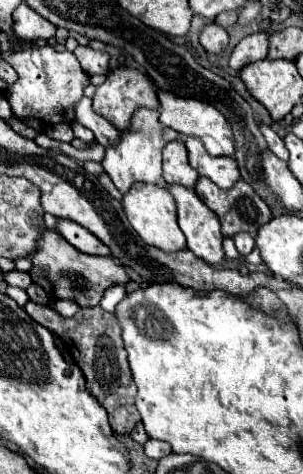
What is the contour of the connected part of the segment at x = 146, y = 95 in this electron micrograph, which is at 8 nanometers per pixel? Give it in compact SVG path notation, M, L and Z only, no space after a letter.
M117 67L113 71L109 71L107 81L103 85L97 87L95 97L93 97L93 111L103 115L107 121L111 121L117 129L125 131L129 125L127 121L131 119L131 115L139 109L139 107L147 107L147 109L159 109L159 101L155 95L155 87L151 83L151 79L147 75L143 75L137 69L129 69L129 67Z

